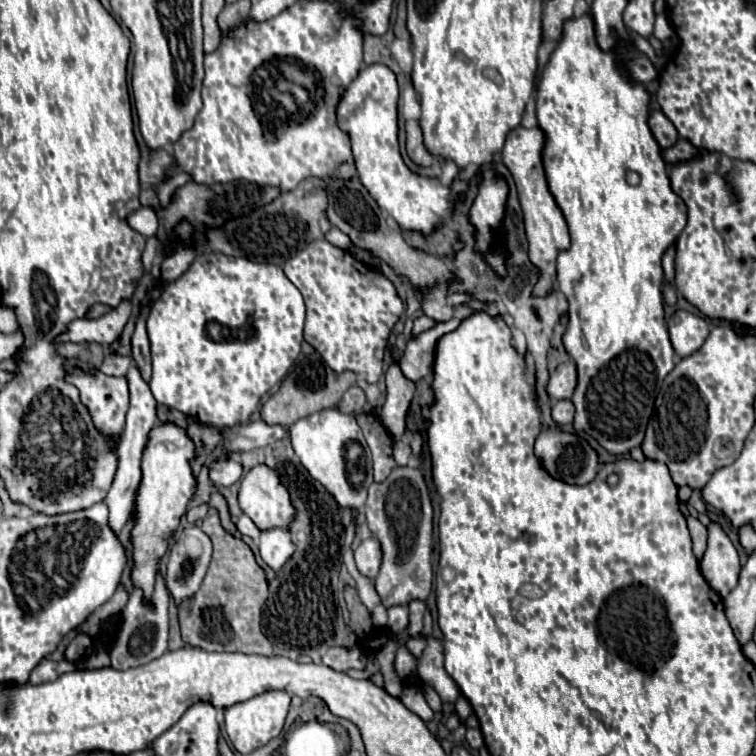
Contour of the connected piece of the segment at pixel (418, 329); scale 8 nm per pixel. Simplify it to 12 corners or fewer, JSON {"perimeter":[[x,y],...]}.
{"perimeter":[[419,315],[413,321],[411,335],[429,331],[435,327],[435,319]]}

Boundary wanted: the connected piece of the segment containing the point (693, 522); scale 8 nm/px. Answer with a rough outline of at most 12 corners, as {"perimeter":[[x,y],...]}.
{"perimeter":[[687,517],[693,551],[701,561],[707,529],[695,517]]}

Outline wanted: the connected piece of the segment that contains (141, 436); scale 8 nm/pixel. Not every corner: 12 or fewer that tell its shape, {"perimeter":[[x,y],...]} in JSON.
{"perimeter":[[131,365],[119,467],[107,495],[119,533],[141,483],[143,451],[157,401]]}

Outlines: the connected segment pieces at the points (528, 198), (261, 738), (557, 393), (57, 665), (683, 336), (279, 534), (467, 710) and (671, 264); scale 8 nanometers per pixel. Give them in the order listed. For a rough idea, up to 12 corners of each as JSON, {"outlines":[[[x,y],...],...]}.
{"outlines":[[[515,127],[503,145],[523,209],[529,259],[551,293],[567,223],[541,161],[545,133]],[[267,691],[223,709],[239,753],[279,737],[291,695]],[[573,361],[561,363],[549,377],[553,401],[571,399],[577,385]],[[41,659],[29,683],[39,685],[75,671],[71,661]],[[677,311],[667,321],[679,357],[695,353],[709,335],[707,319]],[[289,529],[259,537],[263,561],[279,571],[295,553]],[[461,695],[455,701],[459,721],[465,725],[473,713],[469,701]],[[675,245],[663,255],[665,279],[673,281],[675,275]]]}

